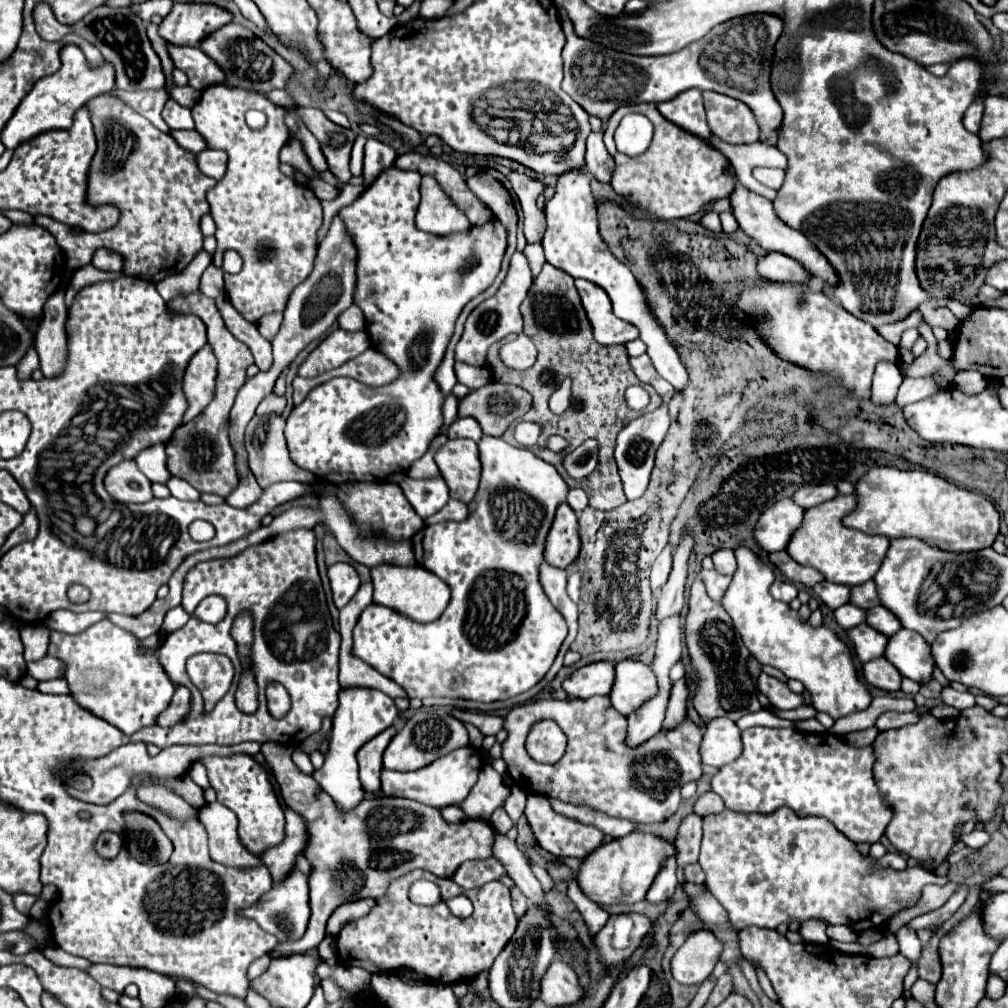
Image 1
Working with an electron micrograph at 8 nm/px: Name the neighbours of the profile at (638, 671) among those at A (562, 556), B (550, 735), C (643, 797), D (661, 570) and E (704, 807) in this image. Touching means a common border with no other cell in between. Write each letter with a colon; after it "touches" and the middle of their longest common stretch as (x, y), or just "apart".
A: apart
B: apart
C: touches (615, 708)
D: apart
E: apart

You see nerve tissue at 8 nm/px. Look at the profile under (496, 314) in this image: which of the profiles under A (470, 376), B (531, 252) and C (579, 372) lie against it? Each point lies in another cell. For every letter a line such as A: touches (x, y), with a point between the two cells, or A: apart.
A: touches (469, 364)
B: touches (528, 264)
C: touches (521, 303)

